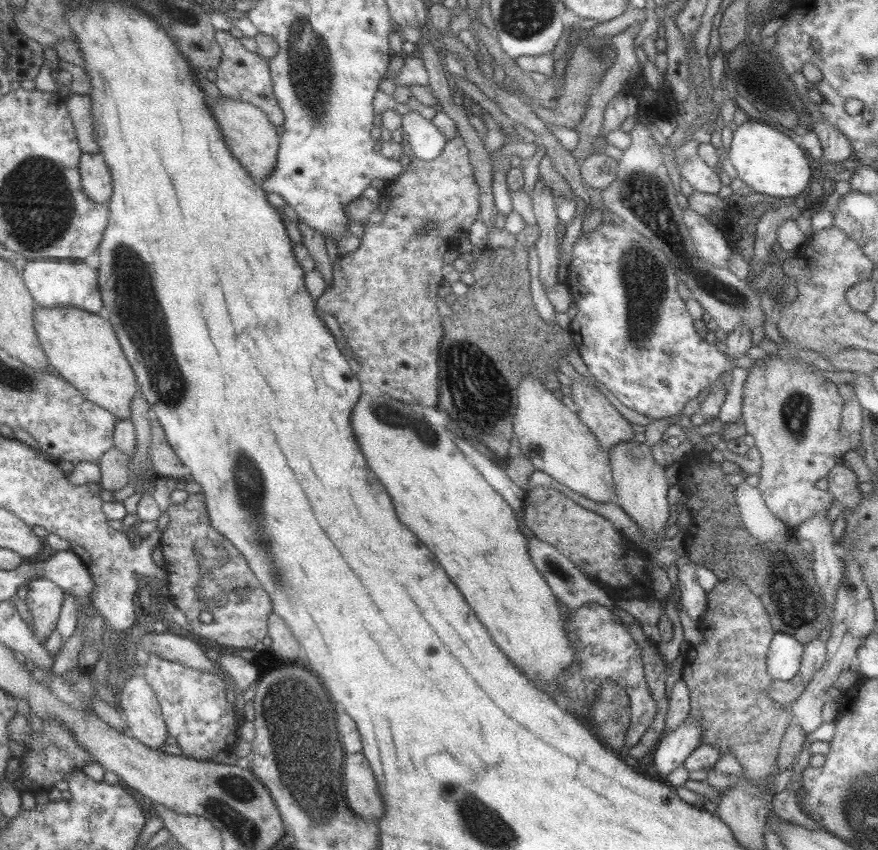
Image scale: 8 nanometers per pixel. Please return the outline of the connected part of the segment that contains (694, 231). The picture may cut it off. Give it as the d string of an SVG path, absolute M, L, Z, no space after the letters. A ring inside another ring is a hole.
M691 207L683 210L682 221L688 228L698 256L716 268L728 268L733 243L724 237L720 225L711 224L706 218Z

